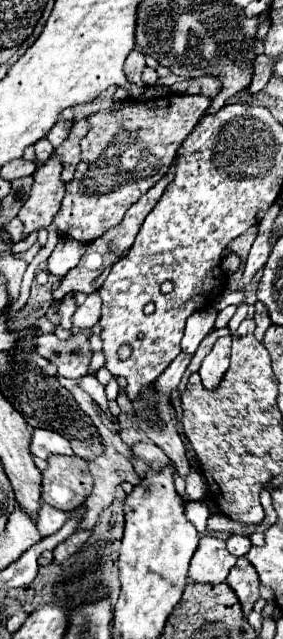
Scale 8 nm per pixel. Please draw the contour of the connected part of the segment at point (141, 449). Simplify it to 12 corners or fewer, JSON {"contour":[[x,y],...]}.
{"contour":[[134,444],[138,476],[170,466],[168,456],[152,444]]}

